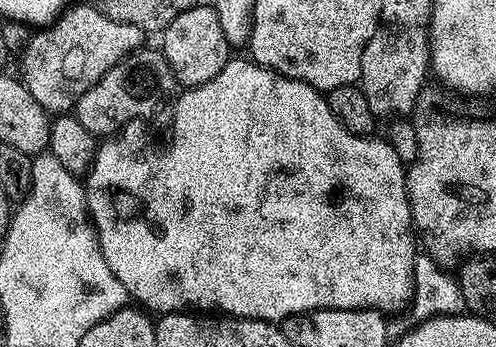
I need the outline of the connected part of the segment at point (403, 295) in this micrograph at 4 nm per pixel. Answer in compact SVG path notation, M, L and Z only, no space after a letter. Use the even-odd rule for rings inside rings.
M232 58L228 60L225 70L221 70L221 74L217 74L217 78L209 78L209 82L205 82L201 86L180 91L178 96L174 101L174 104L176 103L175 113L171 116L171 137L168 138L167 144L158 144L155 141L154 134L146 128L146 123L143 120L130 120L124 128L120 128L118 132L106 137L96 147L95 157L90 168L85 173L87 210L91 222L95 226L95 232L99 235L101 254L105 254L105 262L109 262L109 270L113 270L117 282L121 282L121 286L125 286L128 297L136 305L142 306L151 314L198 310L203 314L222 314L224 317L238 316L241 320L269 320L272 322L282 322L288 320L290 316L299 316L303 312L319 312L322 308L332 308L333 310L376 308L378 312L384 314L399 314L397 312L401 311L402 308L404 311L408 307L414 292L414 262L417 255L417 249L415 249L415 244L417 248L417 236L413 231L411 207L407 197L407 168L403 160L397 158L397 150L393 150L391 143L386 139L375 140L376 138L358 136L349 130L345 130L345 126L341 126L341 122L337 122L335 115L329 110L326 95L320 92L318 88L309 86L300 80L287 80L276 72L260 67L250 58L244 58L244 60Z

